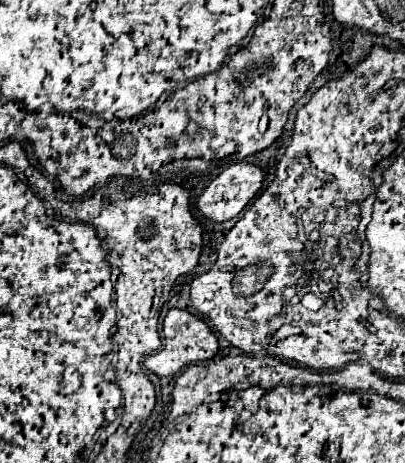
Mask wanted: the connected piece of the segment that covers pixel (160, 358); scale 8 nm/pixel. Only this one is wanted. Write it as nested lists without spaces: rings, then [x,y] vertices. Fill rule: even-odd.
[[[173,308],[173,310],[167,312],[167,316],[163,320],[163,336],[165,338],[163,338],[161,350],[157,350],[155,354],[151,354],[151,356],[145,358],[147,370],[151,370],[159,378],[173,376],[173,374],[177,374],[179,370],[183,370],[185,366],[189,366],[193,362],[211,360],[217,354],[217,350],[219,350],[217,336],[209,328],[209,324],[203,318],[195,316],[195,314],[189,314],[187,310]]]

